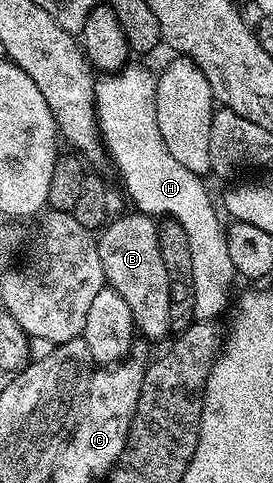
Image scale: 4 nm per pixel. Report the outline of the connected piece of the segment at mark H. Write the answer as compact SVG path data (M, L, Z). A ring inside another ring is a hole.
M130 63L130 64L126 65L125 68L119 70L118 73L114 73L112 75L102 76L100 78L100 80L98 80L96 82L96 87L97 87L97 123L98 123L98 125L101 126L101 139L102 139L104 148L107 150L107 153L108 153L108 149L109 149L109 157L111 160L113 160L113 165L115 168L117 168L118 175L121 176L121 185L123 188L125 188L126 195L129 196L131 200L133 200L132 208L134 210L136 210L136 212L138 212L138 213L147 213L147 214L149 214L150 217L152 217L154 219L168 219L168 220L174 221L175 223L179 223L179 227L183 227L183 231L187 231L187 243L191 247L191 283L193 284L193 290L195 291L195 307L193 308L193 319L194 319L194 321L216 322L218 320L217 316L219 316L220 313L223 312L224 309L228 307L228 305L230 308L231 297L230 297L230 301L229 301L229 292L231 292L233 289L233 281L235 282L235 274L233 271L233 264L231 263L231 255L227 251L227 239L225 238L226 226L224 224L221 225L222 214L219 212L219 209L218 209L219 214L217 214L217 209L215 206L213 206L212 199L209 198L209 189L207 186L204 185L203 182L201 182L201 181L204 181L202 174L192 173L191 171L187 171L187 167L183 167L183 163L178 163L178 161L176 161L176 159L175 159L175 155L171 155L171 151L167 151L167 143L163 143L163 135L161 135L159 133L159 123L157 122L157 108L155 107L155 99L157 98L157 78L158 78L158 74L156 72L152 73L152 71L149 70L147 66L136 65L136 63Z

